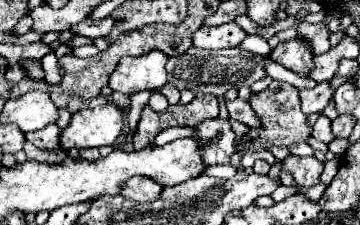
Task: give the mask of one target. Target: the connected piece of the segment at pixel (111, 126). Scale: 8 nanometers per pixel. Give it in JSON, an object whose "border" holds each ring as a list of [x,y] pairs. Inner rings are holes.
{"border":[[[114,104],[74,112],[70,124],[60,132],[62,150],[84,150],[112,146],[124,126],[124,112]]]}

